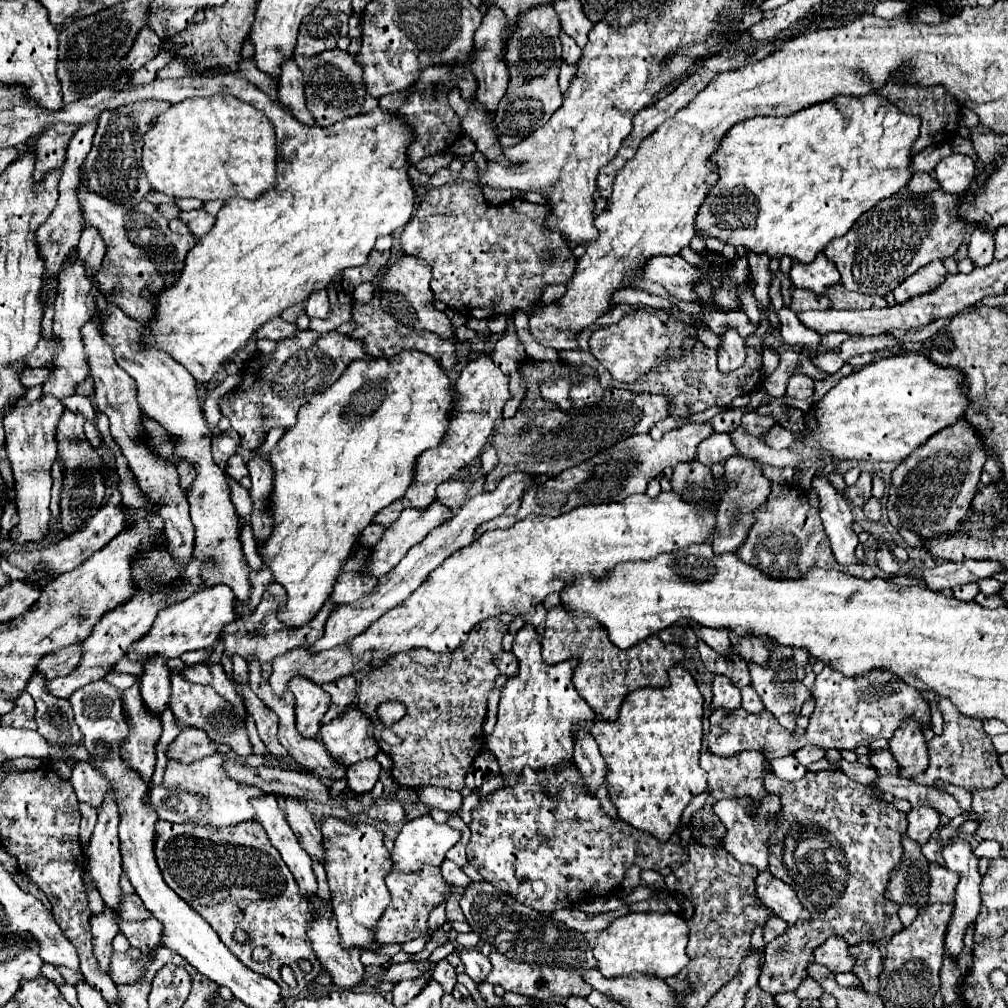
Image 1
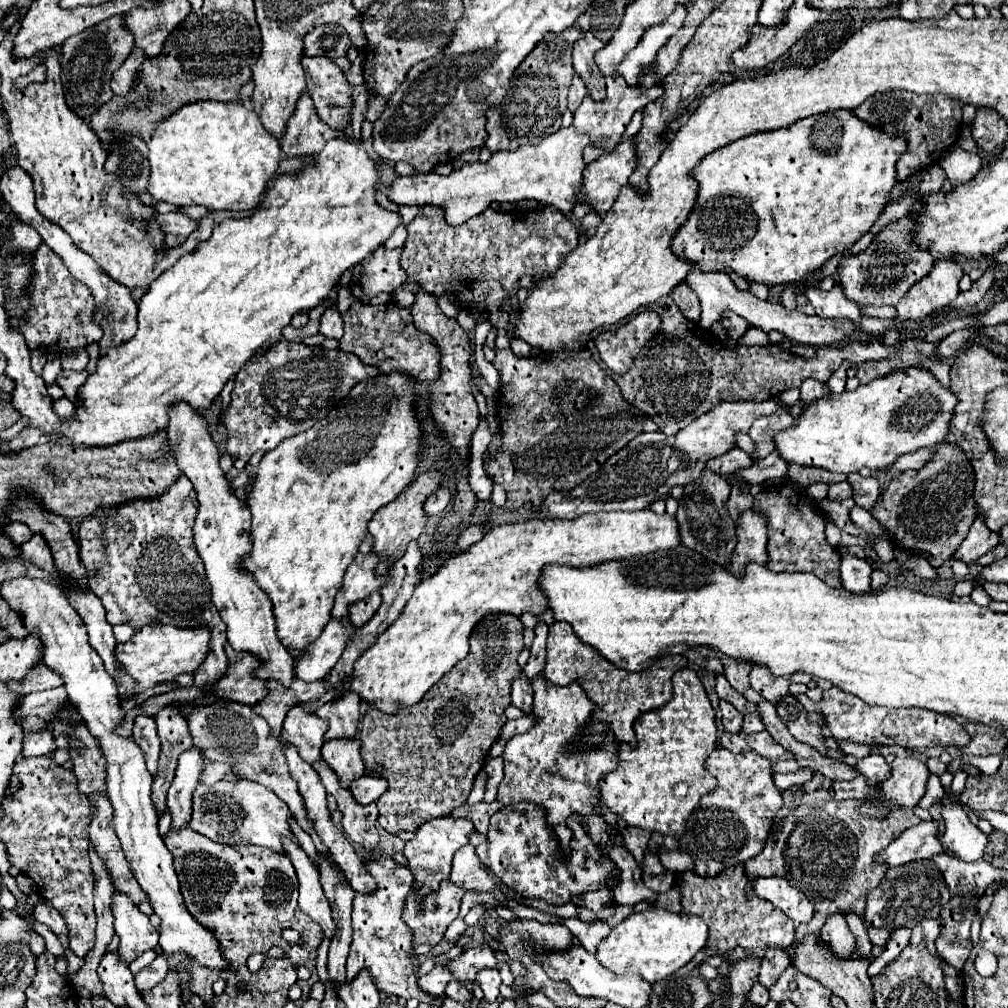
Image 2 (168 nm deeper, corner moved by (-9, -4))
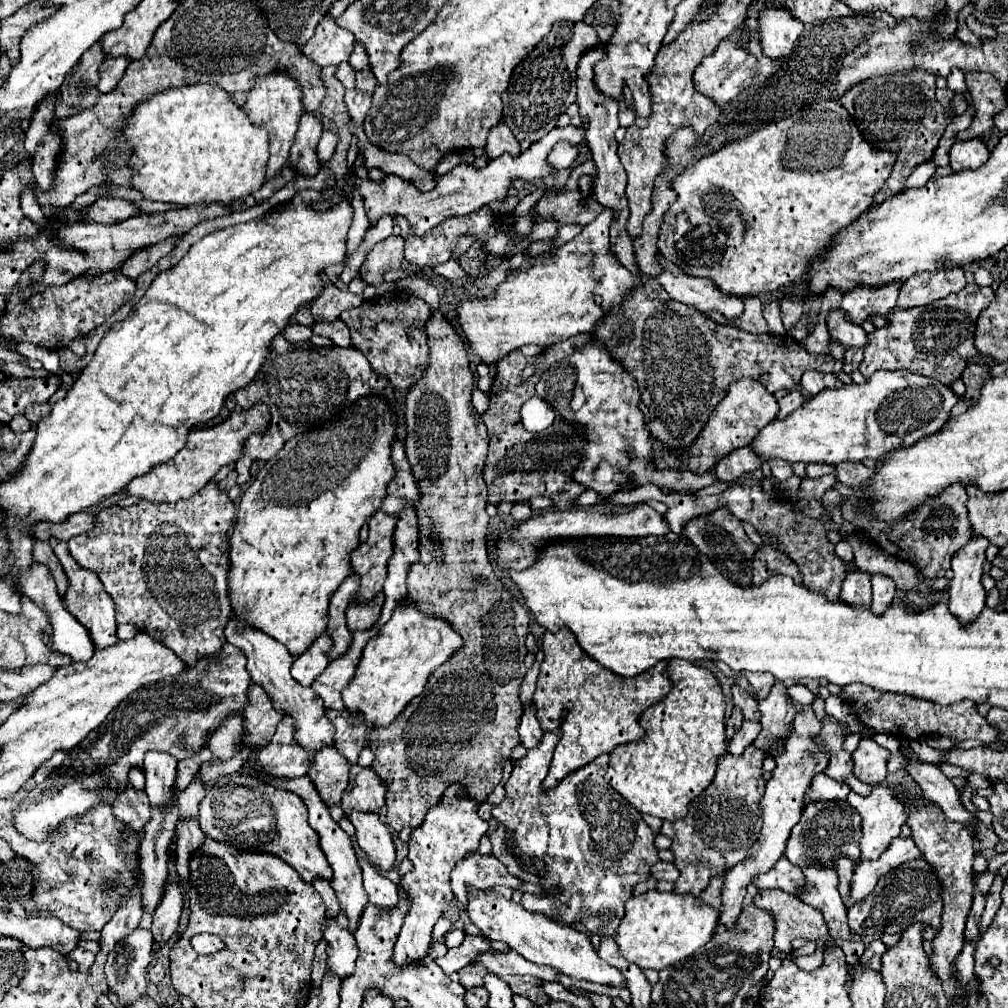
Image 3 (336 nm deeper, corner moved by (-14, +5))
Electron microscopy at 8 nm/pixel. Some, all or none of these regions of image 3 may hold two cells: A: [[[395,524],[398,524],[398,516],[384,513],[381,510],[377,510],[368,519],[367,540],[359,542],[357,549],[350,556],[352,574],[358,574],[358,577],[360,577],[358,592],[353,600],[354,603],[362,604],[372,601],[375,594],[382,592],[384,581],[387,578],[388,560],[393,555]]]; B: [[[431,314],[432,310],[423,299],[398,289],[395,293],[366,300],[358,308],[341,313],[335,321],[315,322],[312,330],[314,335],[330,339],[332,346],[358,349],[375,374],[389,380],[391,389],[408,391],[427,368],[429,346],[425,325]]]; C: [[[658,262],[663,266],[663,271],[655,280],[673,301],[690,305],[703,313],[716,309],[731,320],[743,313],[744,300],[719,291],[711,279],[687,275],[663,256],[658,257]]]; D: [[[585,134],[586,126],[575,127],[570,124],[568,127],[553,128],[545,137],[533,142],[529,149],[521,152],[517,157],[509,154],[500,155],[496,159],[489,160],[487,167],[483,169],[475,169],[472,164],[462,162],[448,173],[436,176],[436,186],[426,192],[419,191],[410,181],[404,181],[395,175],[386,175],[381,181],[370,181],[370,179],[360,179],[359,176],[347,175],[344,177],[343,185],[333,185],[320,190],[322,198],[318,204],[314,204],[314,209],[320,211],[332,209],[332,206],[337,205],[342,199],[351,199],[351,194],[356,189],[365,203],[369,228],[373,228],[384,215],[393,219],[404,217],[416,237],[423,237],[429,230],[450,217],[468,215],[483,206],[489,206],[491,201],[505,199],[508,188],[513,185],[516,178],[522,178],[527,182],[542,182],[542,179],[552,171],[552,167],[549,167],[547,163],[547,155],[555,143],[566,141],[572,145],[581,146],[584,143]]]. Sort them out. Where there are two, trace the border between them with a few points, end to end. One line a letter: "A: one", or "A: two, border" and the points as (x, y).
A: one
B: two, border (340, 317), (349, 331), (352, 346)
C: one
D: one

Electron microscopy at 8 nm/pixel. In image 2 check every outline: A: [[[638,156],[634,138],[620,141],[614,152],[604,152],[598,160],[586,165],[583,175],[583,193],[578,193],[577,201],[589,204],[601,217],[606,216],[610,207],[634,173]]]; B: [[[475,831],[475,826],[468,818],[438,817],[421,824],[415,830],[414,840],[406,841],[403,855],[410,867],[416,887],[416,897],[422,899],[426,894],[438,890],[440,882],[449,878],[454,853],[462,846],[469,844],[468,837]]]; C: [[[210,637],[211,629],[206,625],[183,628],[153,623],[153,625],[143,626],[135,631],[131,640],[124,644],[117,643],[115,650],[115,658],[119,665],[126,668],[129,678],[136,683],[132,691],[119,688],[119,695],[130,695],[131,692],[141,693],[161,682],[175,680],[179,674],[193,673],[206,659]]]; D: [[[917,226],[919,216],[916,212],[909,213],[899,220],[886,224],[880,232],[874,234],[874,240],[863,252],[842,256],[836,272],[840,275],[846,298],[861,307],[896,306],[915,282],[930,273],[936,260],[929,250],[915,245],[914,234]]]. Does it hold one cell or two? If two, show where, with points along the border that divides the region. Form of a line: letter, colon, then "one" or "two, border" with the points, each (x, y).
A: one
B: one
C: one
D: one

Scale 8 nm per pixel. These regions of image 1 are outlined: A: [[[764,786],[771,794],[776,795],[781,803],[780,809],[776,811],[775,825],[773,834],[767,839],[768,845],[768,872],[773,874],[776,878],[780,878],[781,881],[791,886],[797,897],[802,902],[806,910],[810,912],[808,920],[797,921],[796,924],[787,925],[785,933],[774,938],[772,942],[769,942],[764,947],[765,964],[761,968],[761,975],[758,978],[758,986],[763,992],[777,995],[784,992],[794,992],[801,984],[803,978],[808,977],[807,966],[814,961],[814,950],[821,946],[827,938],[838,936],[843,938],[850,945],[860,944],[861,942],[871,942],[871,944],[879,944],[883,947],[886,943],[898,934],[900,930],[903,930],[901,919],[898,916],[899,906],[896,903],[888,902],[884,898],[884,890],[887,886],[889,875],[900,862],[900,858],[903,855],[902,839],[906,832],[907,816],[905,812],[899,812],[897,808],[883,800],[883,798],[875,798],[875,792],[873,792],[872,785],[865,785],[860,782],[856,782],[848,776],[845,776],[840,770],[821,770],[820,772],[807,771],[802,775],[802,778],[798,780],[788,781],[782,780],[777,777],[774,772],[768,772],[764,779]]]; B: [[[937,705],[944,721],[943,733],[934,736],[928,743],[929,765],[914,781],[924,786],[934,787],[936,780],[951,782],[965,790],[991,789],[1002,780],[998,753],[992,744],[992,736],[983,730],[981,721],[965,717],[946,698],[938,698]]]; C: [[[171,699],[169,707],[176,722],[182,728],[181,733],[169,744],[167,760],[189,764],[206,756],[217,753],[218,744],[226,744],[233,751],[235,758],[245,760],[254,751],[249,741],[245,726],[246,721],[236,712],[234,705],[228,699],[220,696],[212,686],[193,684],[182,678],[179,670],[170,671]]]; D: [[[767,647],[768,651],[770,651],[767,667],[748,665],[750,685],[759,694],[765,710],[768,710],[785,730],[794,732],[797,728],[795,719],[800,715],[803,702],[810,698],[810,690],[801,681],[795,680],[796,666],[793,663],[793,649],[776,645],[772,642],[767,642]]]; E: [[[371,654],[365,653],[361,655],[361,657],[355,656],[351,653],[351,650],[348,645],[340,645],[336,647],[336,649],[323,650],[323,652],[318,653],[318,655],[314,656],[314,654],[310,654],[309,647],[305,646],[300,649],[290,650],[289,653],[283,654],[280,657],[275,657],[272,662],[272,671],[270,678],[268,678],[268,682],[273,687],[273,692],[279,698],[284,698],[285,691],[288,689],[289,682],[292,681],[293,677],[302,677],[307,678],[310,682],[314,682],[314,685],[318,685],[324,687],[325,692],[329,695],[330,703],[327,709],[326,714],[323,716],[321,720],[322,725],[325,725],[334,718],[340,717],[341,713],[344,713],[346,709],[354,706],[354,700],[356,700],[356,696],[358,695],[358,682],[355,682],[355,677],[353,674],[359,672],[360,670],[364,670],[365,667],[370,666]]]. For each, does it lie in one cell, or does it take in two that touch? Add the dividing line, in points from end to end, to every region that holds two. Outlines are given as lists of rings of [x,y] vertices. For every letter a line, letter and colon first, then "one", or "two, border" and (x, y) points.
A: one
B: one
C: two, border (181, 727), (192, 726), (200, 729), (216, 745)
D: one
E: two, border (352, 675), (339, 677), (323, 686)

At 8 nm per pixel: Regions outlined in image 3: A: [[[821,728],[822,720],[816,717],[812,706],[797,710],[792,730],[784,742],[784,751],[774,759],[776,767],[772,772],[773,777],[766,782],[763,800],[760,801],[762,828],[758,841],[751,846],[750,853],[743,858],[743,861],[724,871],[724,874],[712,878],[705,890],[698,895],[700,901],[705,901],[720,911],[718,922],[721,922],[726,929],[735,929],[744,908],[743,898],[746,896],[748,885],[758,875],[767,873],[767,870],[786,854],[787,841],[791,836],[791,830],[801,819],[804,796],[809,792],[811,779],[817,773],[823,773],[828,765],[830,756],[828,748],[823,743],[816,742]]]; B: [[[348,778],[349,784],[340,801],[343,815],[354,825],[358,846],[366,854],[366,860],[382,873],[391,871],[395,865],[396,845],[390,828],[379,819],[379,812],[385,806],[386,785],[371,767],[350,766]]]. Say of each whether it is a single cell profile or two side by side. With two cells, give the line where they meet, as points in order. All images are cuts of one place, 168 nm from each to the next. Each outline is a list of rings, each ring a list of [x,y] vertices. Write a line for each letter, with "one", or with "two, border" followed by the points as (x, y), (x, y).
A: two, border (724, 874), (720, 891), (718, 908)
B: two, border (378, 814), (375, 812), (353, 810), (349, 817)

